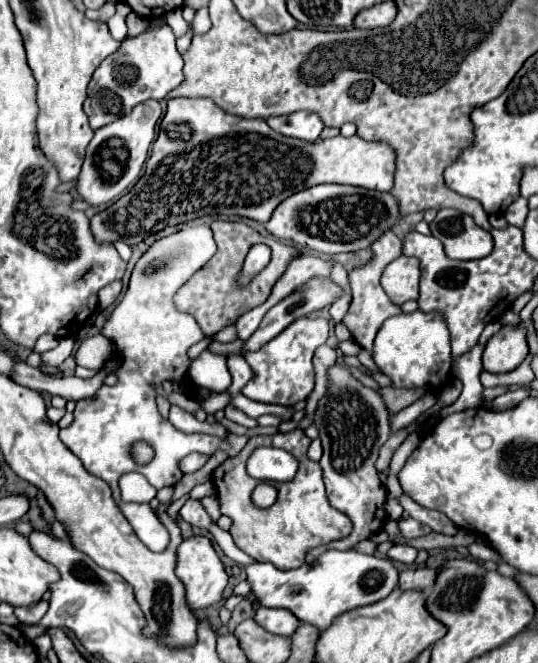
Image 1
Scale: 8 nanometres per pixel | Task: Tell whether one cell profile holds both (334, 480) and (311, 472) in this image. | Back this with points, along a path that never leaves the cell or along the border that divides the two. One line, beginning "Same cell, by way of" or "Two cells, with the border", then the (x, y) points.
Two cells, with the border (351, 532), (353, 531), (353, 523), (350, 523), (350, 518), (344, 512), (333, 508), (329, 504), (322, 468), (319, 463)

